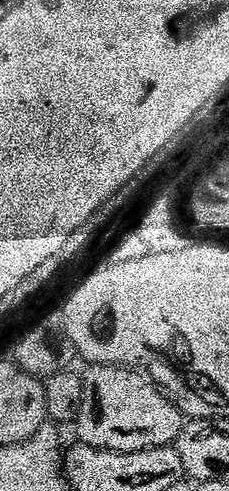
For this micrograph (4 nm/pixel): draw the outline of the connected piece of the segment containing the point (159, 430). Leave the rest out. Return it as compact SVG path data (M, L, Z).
M93 366L90 371L87 401L75 423L84 445L96 450L143 452L176 443L186 415L144 373L120 366Z

